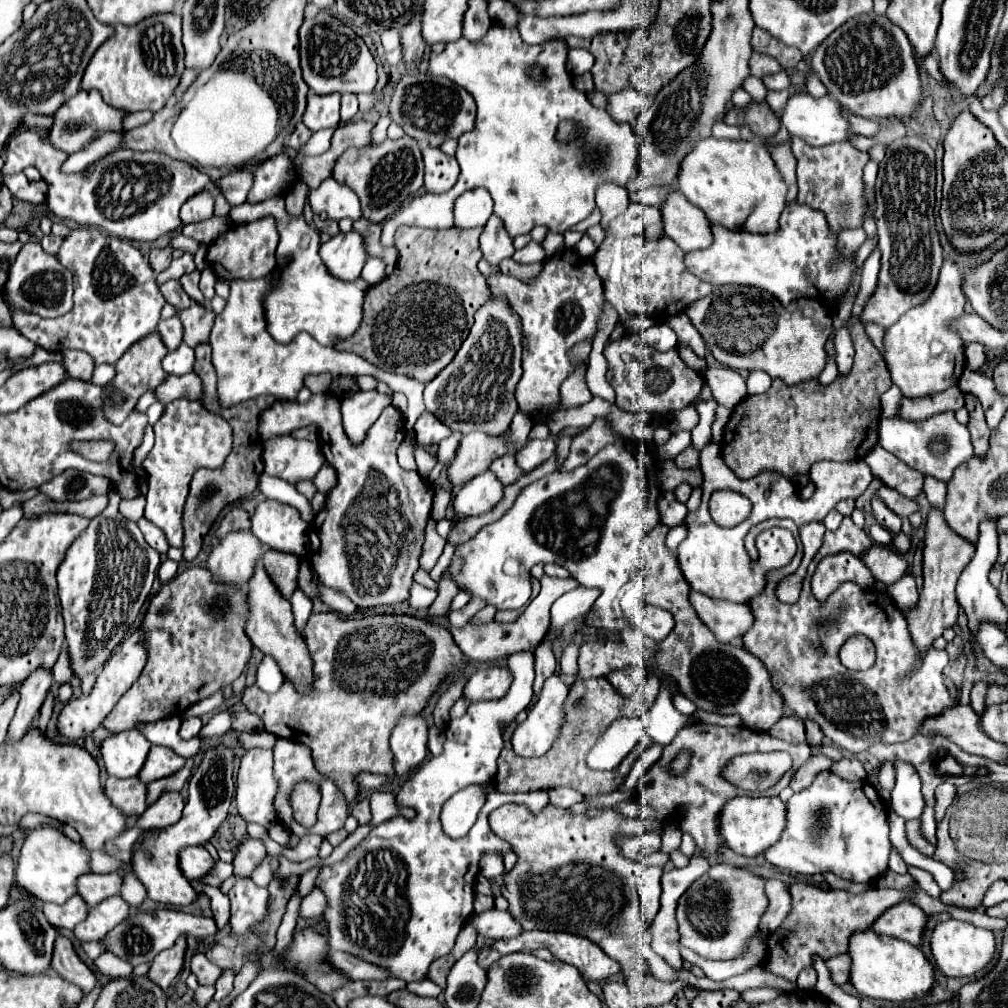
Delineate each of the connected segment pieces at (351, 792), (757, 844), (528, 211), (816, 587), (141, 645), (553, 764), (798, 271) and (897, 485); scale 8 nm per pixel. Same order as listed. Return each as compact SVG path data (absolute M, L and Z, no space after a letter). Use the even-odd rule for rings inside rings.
M313 613L307 621L307 647L315 665L315 689L309 697L299 695L291 683L283 683L275 695L267 695L257 685L251 685L243 693L243 705L263 719L265 731L309 745L313 751L315 769L323 777L333 779L333 783L343 791L347 805L353 805L361 791L355 779L359 773L393 775L389 735L397 725L397 719L407 715L409 709L411 715L419 713L437 689L439 681L451 671L451 667L461 667L465 657L447 629L443 629L439 623L421 621L409 615L341 619L335 613Z
M733 797L725 803L719 817L719 833L725 841L725 847L731 851L753 857L769 849L785 829L785 803L779 797Z
M493 25L487 35L477 41L469 43L467 39L451 41L447 43L443 53L431 53L429 55L429 73L447 77L449 81L457 83L465 91L473 95L477 101L477 119L475 119L475 129L471 133L465 133L459 137L459 147L457 147L457 161L461 167L459 181L455 187L447 193L433 195L433 193L421 193L415 195L399 213L389 217L383 223L383 233L381 233L381 245L391 247L395 231L401 225L409 227L427 227L427 229L453 229L453 205L455 199L475 187L485 187L493 201L495 201L495 215L503 219L505 229L511 237L517 237L521 233L529 233L537 225L545 225L553 233L565 233L569 227L575 223L583 221L585 215L589 215L595 207L595 189L601 183L615 181L619 185L627 185L627 181L633 177L633 171L637 171L639 165L639 139L631 125L627 123L615 123L605 109L593 107L585 93L577 91L571 85L571 75L565 71L565 61L567 61L569 45L565 41L551 41L543 45L525 45L517 33L517 29L501 29ZM529 65L541 65L547 73L547 79L537 83L525 75L525 69ZM563 119L573 119L587 127L587 137L577 143L569 145L559 145L555 141L557 125Z
M843 551L837 555L827 555L817 565L811 587L813 587L813 593L817 599L825 599L831 591L835 591L845 581L855 581L861 587L873 585L871 571L863 565L863 561L859 557L855 557L849 551Z
M137 627L113 651L113 657L107 661L107 665L103 667L101 675L97 675L97 683L95 683L93 691L89 695L81 695L79 699L71 699L63 707L63 711L59 715L59 731L61 731L61 735L65 735L69 741L75 741L75 739L79 739L83 735L93 733L103 723L107 713L115 707L115 703L121 699L121 695L137 681L137 677L141 675L141 671L145 667L145 659L147 659L147 653L145 653L145 631L141 627Z
M587 679L587 681L575 681L569 687L569 695L565 699L565 713L567 721L563 725L563 731L553 745L553 749L539 757L539 759L523 759L513 753L511 749L511 735L517 727L515 723L509 723L503 731L503 751L497 759L497 775L493 777L491 785L497 791L503 793L519 793L519 791L539 791L539 789L553 789L553 787L571 787L585 797L593 795L607 795L613 793L613 789L619 789L619 779L625 779L631 767L617 767L617 771L593 771L587 767L587 753L591 745L599 739L599 735L607 729L607 725L619 717L635 717L639 715L643 701L637 697L623 697L615 691L615 687L605 679Z
M789 203L781 213L781 227L769 235L751 235L749 231L729 231L721 225L713 227L713 243L705 251L685 255L685 267L699 279L713 285L753 285L765 289L787 305L799 297L817 297L831 313L837 309L839 297L845 293L853 265L851 257L841 261L835 251L835 235L827 229L821 211L807 205Z
M875 445L869 455L865 457L867 465L871 467L873 475L879 477L887 487L899 491L901 495L915 499L923 491L923 475L919 471L913 471L911 467L905 467L901 459L893 457L889 451L885 451L881 445Z

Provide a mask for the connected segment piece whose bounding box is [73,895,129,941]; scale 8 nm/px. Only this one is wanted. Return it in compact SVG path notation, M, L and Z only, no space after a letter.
M113 895L113 899L105 899L105 903L91 907L87 919L81 921L73 929L73 933L79 941L99 941L107 931L111 931L117 923L125 921L127 917L129 905L119 895Z

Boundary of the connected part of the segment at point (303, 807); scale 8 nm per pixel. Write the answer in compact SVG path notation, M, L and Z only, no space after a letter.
M297 783L297 787L293 787L291 791L291 809L293 809L293 817L303 825L303 827L311 827L315 823L315 811L319 807L319 787L317 783Z

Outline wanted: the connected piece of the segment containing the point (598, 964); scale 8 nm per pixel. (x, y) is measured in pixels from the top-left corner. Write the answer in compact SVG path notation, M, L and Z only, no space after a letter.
M523 931L521 935L517 935L517 939L495 941L493 949L497 949L501 955L523 951L523 949L549 949L561 961L575 965L587 981L599 981L601 983L619 971L619 963L615 959L609 959L609 955L605 955L601 951L601 947L597 947L595 943L591 943L589 939L585 939L581 935L571 935L571 933L561 933L561 931Z

